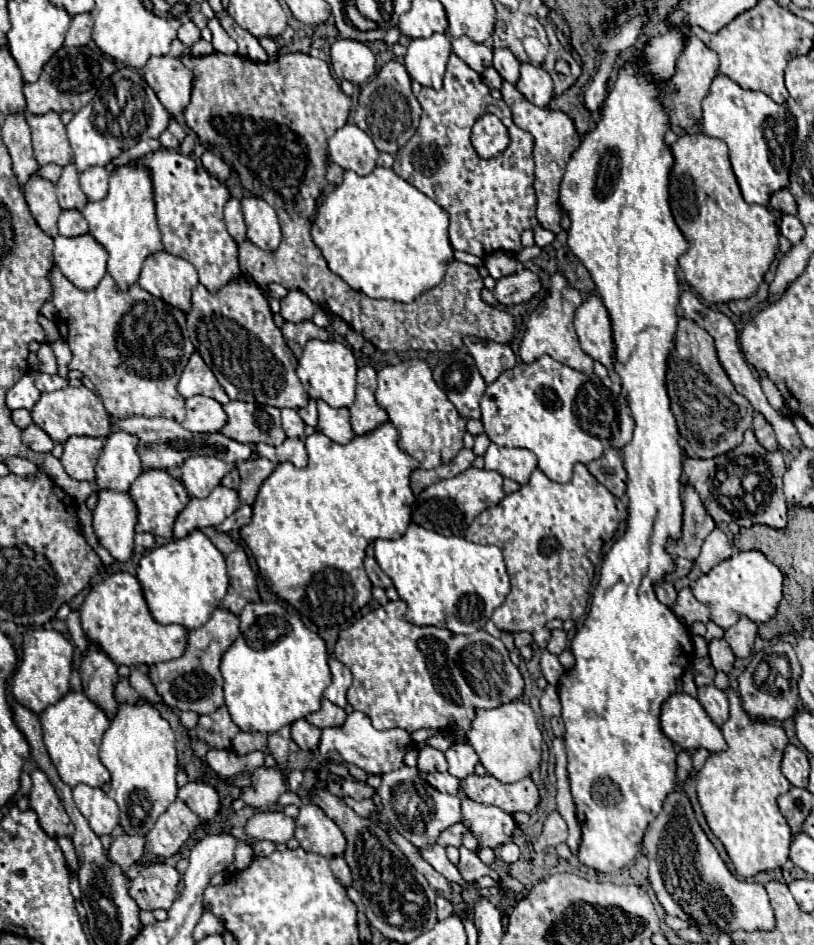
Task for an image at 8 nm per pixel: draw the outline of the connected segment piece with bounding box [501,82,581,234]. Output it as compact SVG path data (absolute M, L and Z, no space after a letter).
M503 82L501 86L501 94L503 100L507 102L507 106L511 108L513 114L513 122L529 132L533 136L533 162L535 162L535 180L533 180L533 188L537 194L537 218L539 224L543 228L549 228L549 232L559 234L561 232L561 206L559 206L559 184L565 172L565 164L569 162L569 158L575 154L575 150L581 144L581 138L573 126L573 120L559 112L559 110L549 110L549 108L537 108L535 104L531 104L529 100L525 100L525 96L521 96L521 92L509 84Z

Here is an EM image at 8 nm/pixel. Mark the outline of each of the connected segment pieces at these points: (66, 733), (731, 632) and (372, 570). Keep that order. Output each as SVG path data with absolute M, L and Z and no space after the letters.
M69 692L57 704L49 706L41 714L43 742L49 752L51 762L55 764L61 780L75 788L77 784L103 786L109 782L107 768L99 762L99 746L105 730L109 728L109 718L101 708L97 708L83 692Z
M741 618L735 626L725 630L725 640L737 658L747 658L757 636L757 626L749 618Z
M367 556L365 558L365 570L367 570L367 576L369 576L369 580L371 580L371 584L373 586L379 586L379 588L389 588L393 582L391 582L391 578L379 568L379 564L377 564L377 560L375 558L371 558L371 556Z

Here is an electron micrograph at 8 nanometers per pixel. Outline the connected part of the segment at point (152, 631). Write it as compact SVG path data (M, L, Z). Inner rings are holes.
M127 572L109 574L95 584L79 608L79 620L87 640L103 650L117 666L153 666L175 660L187 644L185 628L177 624L163 626L151 618L139 580Z

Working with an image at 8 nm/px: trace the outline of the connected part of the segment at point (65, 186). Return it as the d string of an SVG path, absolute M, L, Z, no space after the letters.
M73 162L63 168L63 174L57 182L57 196L63 210L83 210L87 204L87 196L79 188L79 174Z

